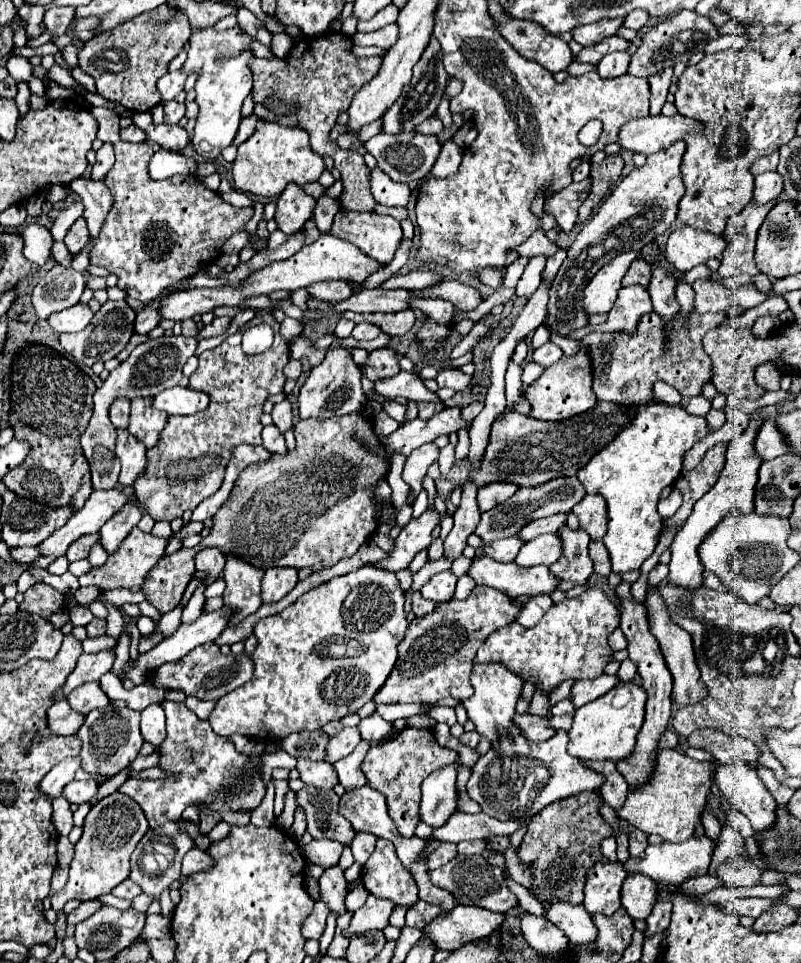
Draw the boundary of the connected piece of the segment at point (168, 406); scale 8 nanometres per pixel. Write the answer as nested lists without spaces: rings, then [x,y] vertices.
[[[172,387],[164,389],[154,397],[154,407],[166,411],[168,415],[192,415],[200,413],[208,407],[210,397],[204,391],[196,391],[190,387]]]

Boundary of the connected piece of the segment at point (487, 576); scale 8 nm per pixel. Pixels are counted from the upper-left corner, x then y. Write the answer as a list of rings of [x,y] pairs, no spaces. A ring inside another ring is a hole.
[[[488,555],[474,557],[468,575],[478,585],[496,587],[500,591],[506,591],[512,597],[540,595],[540,593],[550,595],[558,585],[558,579],[548,571],[546,565],[520,567],[514,561],[500,563],[500,561],[490,559]]]

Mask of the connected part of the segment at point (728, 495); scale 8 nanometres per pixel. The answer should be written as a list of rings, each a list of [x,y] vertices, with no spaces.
[[[752,421],[750,427],[744,431],[744,435],[740,435],[738,439],[734,439],[730,445],[728,445],[728,451],[726,451],[726,463],[724,463],[724,469],[720,473],[720,479],[716,481],[716,485],[694,505],[694,511],[692,515],[688,517],[686,525],[678,531],[678,535],[674,537],[672,545],[670,545],[670,551],[672,551],[672,559],[668,563],[668,585],[676,585],[676,587],[684,587],[684,589],[690,589],[690,591],[696,591],[698,587],[702,587],[704,583],[704,567],[700,563],[700,557],[698,557],[698,547],[700,543],[710,535],[710,531],[734,509],[740,509],[744,515],[752,513],[754,511],[754,485],[756,485],[756,479],[758,479],[758,467],[762,463],[762,459],[754,453],[754,437],[756,437],[756,431],[758,427],[762,425],[762,421]]]

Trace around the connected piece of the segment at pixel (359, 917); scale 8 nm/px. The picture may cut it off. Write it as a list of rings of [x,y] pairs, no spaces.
[[[368,895],[362,909],[354,913],[350,927],[346,929],[346,935],[360,935],[370,929],[384,929],[388,925],[392,909],[394,909],[394,903],[390,899]]]

